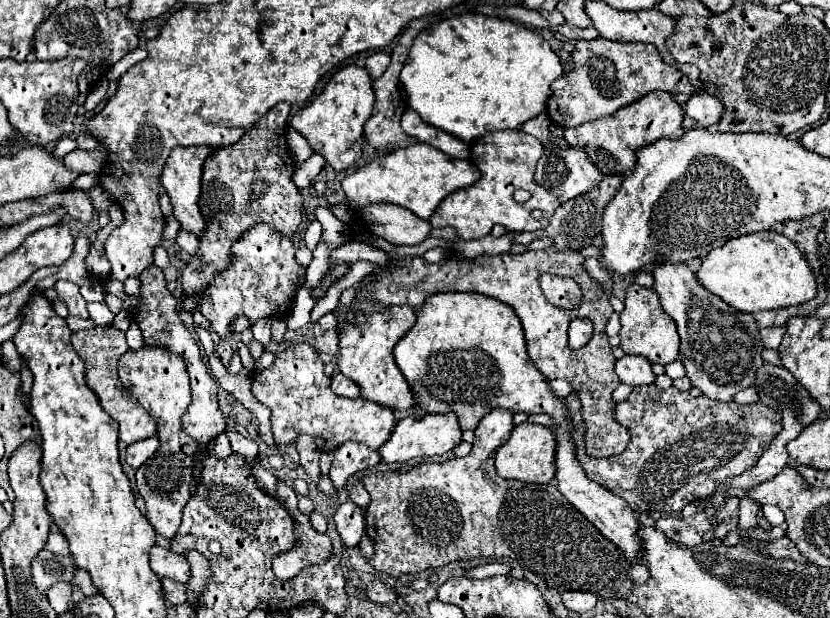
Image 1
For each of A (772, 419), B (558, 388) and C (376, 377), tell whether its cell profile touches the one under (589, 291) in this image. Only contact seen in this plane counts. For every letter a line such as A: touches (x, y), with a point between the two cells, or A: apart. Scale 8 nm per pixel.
A: touches (581, 413)
B: touches (565, 381)
C: touches (386, 305)

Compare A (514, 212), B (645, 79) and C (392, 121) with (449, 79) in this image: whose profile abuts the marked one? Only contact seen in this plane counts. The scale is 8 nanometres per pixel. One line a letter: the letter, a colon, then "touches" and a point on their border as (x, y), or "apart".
A: touches (507, 129)
B: touches (550, 93)
C: touches (403, 66)

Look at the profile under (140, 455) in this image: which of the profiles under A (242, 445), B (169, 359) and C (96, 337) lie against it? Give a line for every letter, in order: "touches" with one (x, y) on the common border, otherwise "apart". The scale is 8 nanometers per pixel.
A: apart
B: touches (150, 455)
C: touches (141, 439)

